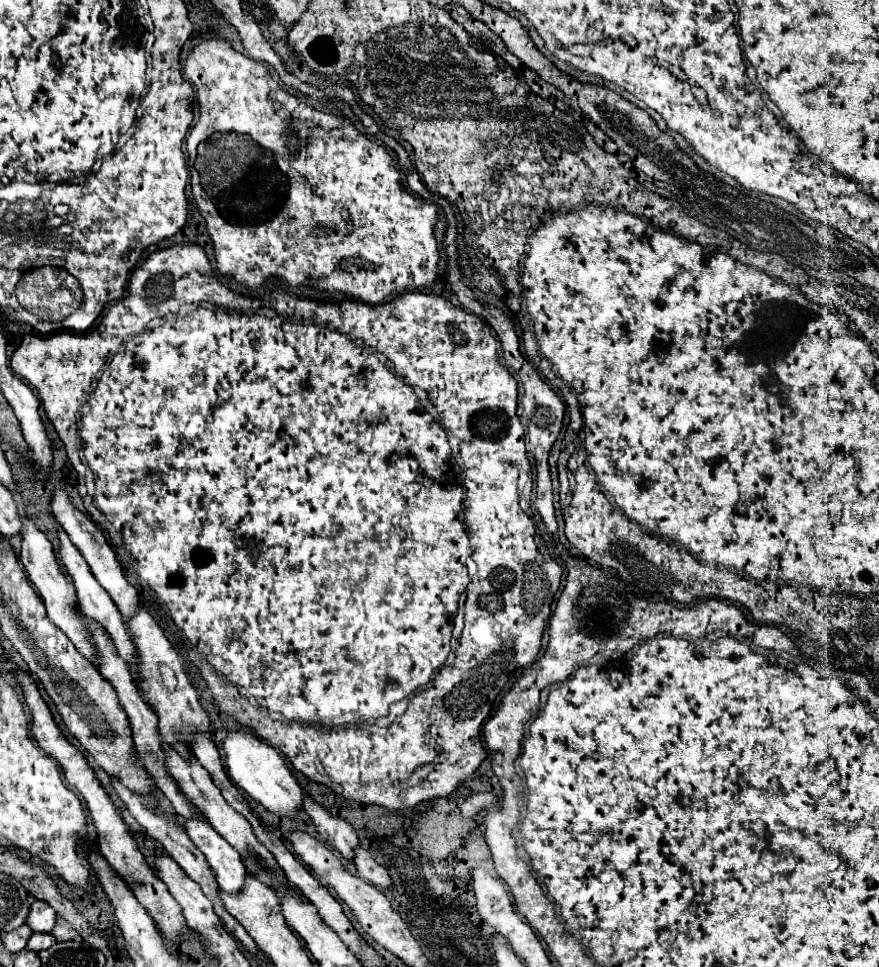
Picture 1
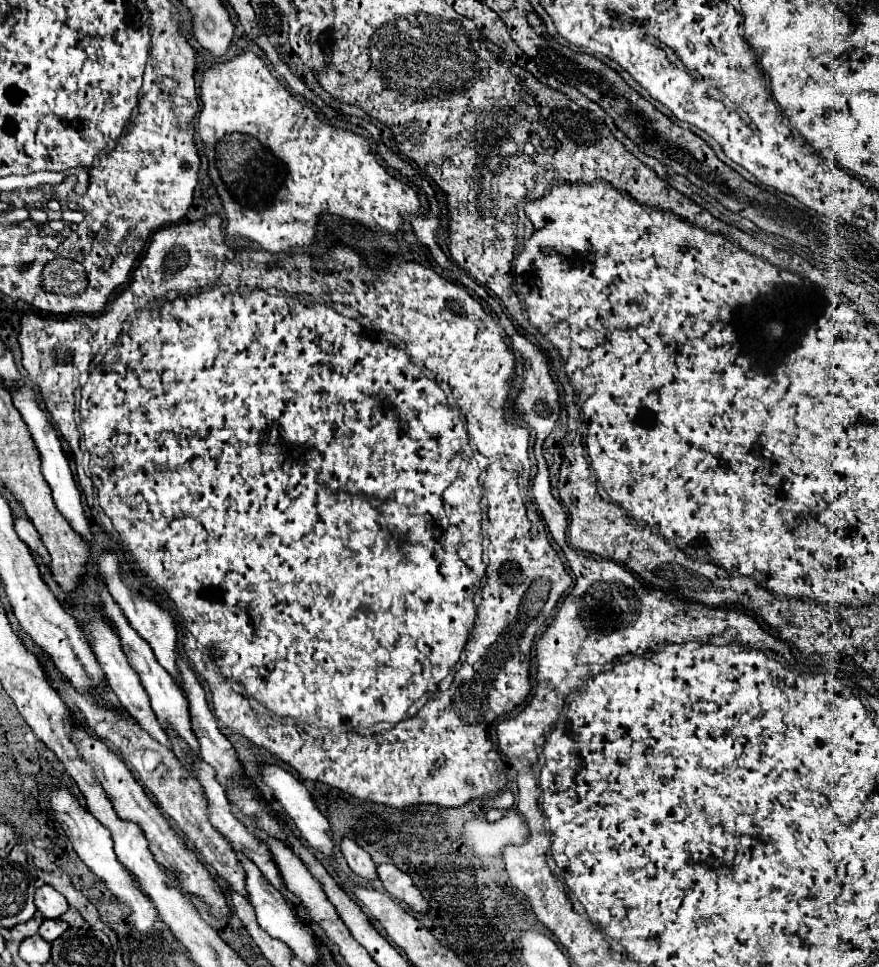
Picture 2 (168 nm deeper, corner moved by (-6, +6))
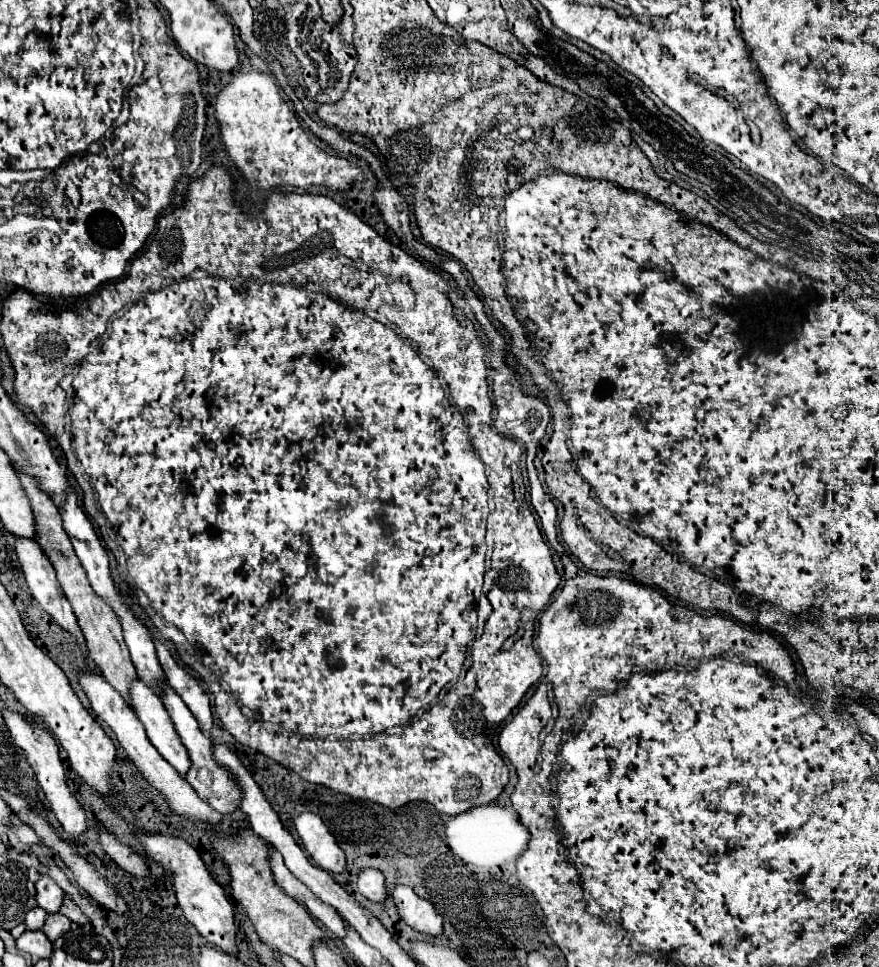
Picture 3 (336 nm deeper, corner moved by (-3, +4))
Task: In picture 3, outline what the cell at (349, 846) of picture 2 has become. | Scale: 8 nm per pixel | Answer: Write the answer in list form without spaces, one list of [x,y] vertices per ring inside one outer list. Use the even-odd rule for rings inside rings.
[[[361,868],[357,872],[357,886],[359,886],[359,892],[373,902],[383,902],[387,898],[385,878],[375,868]]]

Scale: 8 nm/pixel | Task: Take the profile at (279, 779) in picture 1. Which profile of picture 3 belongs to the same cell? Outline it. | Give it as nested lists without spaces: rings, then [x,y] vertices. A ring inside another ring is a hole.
[[[303,812],[295,818],[297,834],[311,854],[313,862],[327,872],[343,872],[345,870],[345,854],[339,848],[333,834],[327,830],[323,820],[313,812]]]

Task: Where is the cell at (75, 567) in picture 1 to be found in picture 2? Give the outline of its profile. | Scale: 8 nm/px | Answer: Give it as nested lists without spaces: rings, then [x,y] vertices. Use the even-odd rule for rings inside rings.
[[[100,590],[102,598],[104,598],[104,606],[106,606],[106,614],[114,620],[116,628],[118,628],[118,636],[120,636],[120,642],[122,642],[122,650],[130,662],[130,666],[138,672],[148,696],[150,696],[150,704],[152,704],[152,710],[156,712],[158,716],[158,722],[164,722],[166,720],[166,726],[170,726],[170,730],[174,730],[178,736],[182,736],[182,740],[190,746],[190,752],[198,758],[198,742],[194,742],[194,730],[190,730],[190,712],[188,712],[188,706],[186,706],[186,696],[182,694],[182,688],[172,680],[172,676],[156,662],[154,658],[154,652],[150,650],[150,646],[146,644],[146,640],[142,636],[136,634],[136,630],[128,624],[128,620],[124,618],[122,610],[118,608],[118,604],[110,598],[108,590]]]

